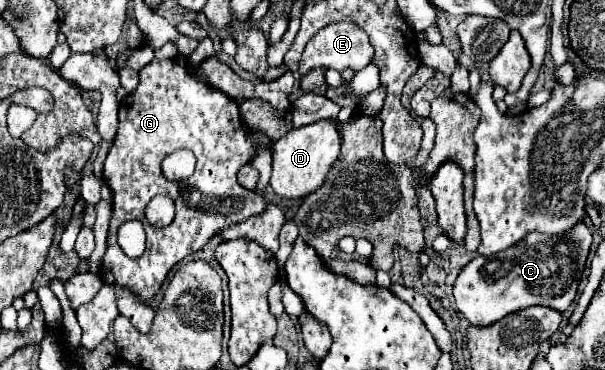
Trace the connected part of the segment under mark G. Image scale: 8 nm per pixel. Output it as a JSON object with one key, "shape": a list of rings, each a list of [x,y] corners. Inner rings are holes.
{"shape":[[[173,58],[173,60],[153,60],[149,62],[143,70],[139,70],[139,86],[135,92],[127,94],[121,100],[119,106],[119,130],[115,134],[113,146],[107,154],[105,166],[103,166],[103,180],[111,188],[113,194],[113,218],[111,218],[111,230],[107,236],[107,252],[103,256],[103,262],[99,266],[99,278],[109,284],[109,286],[121,286],[131,290],[135,298],[141,304],[151,304],[155,298],[157,290],[161,288],[167,272],[185,256],[201,250],[215,234],[219,234],[223,228],[243,222],[249,216],[255,216],[265,210],[265,198],[259,196],[257,192],[245,190],[243,186],[237,184],[237,172],[255,158],[257,150],[263,146],[265,150],[273,148],[273,140],[259,132],[259,130],[249,130],[245,122],[241,120],[239,114],[239,104],[231,100],[225,92],[219,92],[219,88],[211,88],[211,84],[201,82],[197,74],[189,68],[187,58]],[[187,148],[195,154],[197,158],[197,168],[193,176],[181,182],[169,182],[163,176],[161,162],[167,154]],[[165,194],[173,198],[177,206],[177,214],[173,222],[165,228],[151,226],[145,218],[145,206],[147,202],[157,196]],[[125,220],[139,220],[145,226],[147,232],[147,250],[139,258],[129,258],[121,246],[117,244],[117,228]]]}

